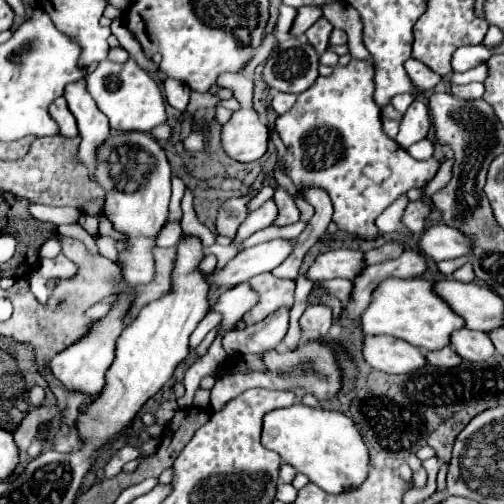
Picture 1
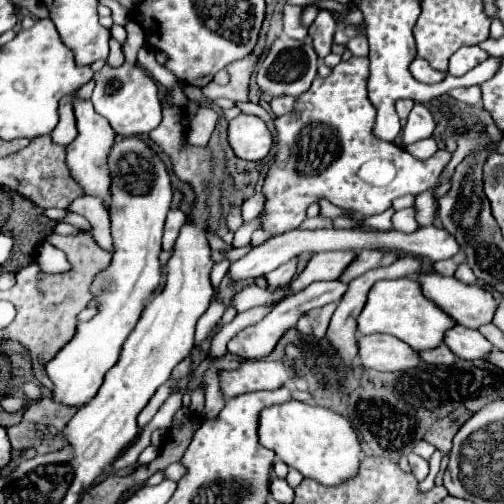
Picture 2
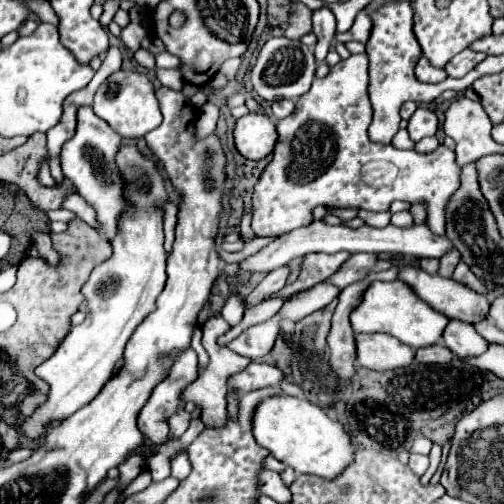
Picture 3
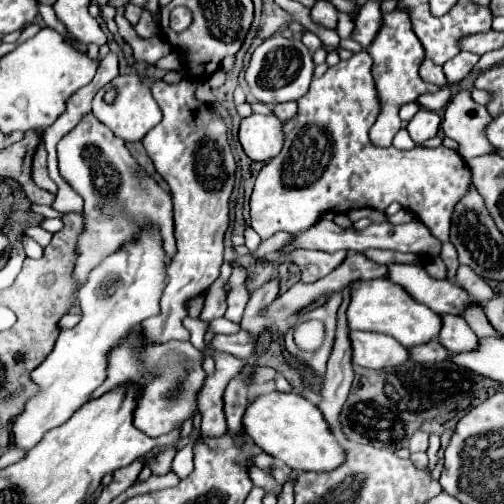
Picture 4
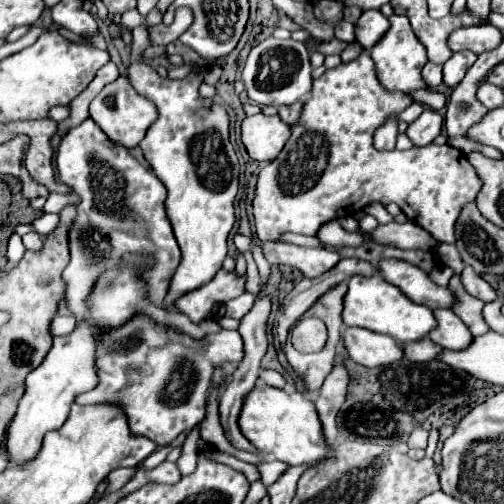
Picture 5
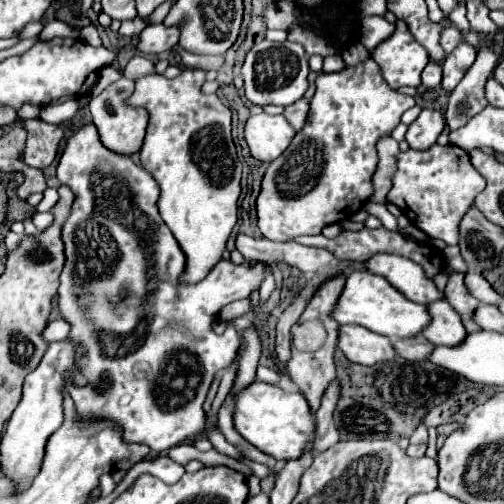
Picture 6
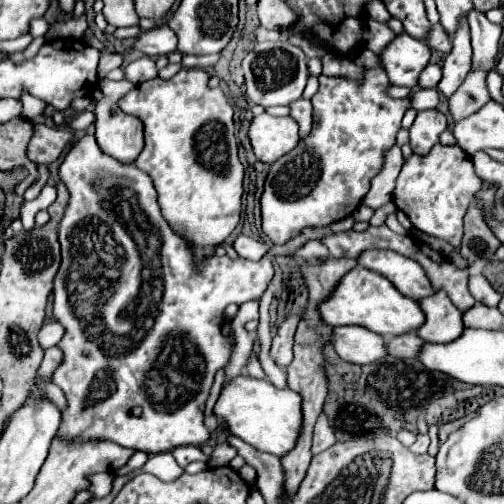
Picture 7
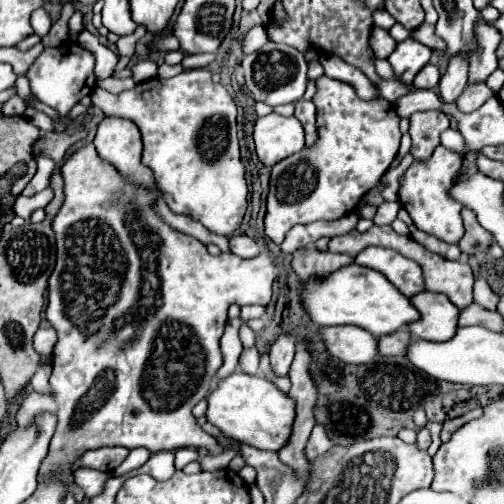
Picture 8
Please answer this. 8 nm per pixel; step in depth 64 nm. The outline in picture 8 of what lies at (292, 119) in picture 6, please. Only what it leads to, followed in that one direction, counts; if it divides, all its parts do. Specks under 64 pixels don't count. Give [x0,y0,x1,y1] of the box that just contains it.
[294,100,318,146]

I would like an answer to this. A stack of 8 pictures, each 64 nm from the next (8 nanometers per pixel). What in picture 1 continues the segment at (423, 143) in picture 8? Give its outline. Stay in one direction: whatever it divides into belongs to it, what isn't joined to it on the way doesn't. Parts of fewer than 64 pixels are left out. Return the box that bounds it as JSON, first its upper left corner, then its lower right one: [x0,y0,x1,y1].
[396,98,432,148]

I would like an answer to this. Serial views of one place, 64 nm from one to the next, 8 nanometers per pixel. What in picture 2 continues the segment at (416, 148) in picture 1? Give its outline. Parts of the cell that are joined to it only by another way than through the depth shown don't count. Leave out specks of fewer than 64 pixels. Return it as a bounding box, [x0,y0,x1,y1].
[406,138,438,158]

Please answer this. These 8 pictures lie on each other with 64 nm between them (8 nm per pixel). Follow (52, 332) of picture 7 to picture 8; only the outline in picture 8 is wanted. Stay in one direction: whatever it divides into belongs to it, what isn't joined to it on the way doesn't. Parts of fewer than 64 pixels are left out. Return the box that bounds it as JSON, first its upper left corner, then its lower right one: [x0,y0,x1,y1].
[34,328,56,358]

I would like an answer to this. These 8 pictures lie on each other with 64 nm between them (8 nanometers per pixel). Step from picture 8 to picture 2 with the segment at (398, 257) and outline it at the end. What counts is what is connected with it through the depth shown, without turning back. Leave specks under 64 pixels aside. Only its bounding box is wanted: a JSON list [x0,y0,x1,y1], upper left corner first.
[418,274,496,328]

